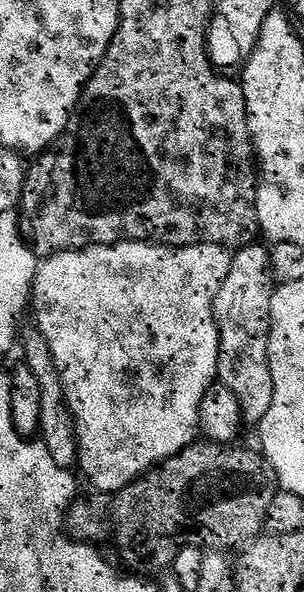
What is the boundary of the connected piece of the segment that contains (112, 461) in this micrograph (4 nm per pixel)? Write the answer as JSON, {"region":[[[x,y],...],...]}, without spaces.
{"region":[[[124,240],[122,242],[113,242],[101,246],[84,246],[81,250],[60,250],[57,254],[46,255],[36,265],[35,279],[31,282],[31,297],[29,299],[29,314],[35,317],[34,329],[43,338],[45,344],[49,344],[49,352],[55,361],[55,367],[61,371],[63,380],[63,398],[67,402],[67,406],[71,409],[71,414],[75,418],[75,437],[79,444],[79,456],[77,459],[78,469],[83,469],[85,473],[91,474],[91,482],[96,491],[99,492],[118,492],[123,486],[127,486],[139,475],[150,469],[152,466],[160,463],[163,459],[173,456],[181,447],[189,445],[190,442],[196,441],[197,431],[199,428],[199,405],[201,404],[201,396],[205,396],[205,388],[216,381],[217,375],[215,365],[217,364],[217,352],[219,351],[219,337],[217,336],[217,328],[215,327],[215,317],[211,314],[211,305],[213,304],[213,296],[217,292],[217,288],[221,284],[221,280],[225,276],[225,272],[231,263],[231,254],[222,246],[214,246],[212,242],[201,242],[193,246],[168,246],[166,244],[156,244],[150,240]]]}

